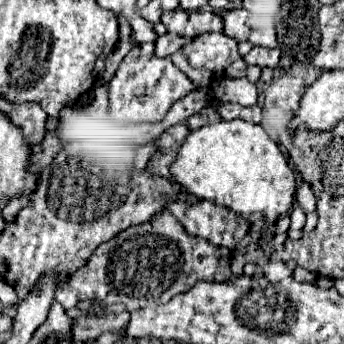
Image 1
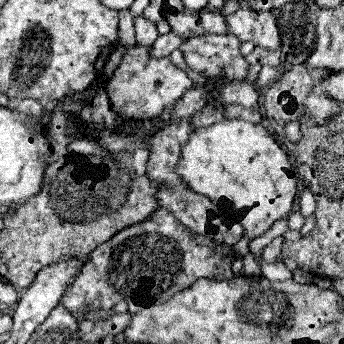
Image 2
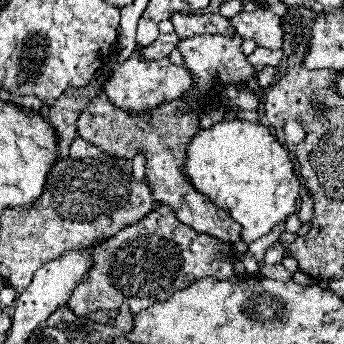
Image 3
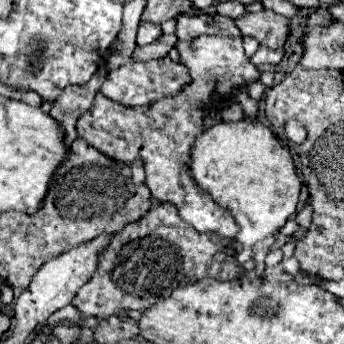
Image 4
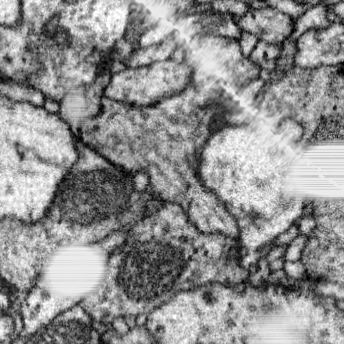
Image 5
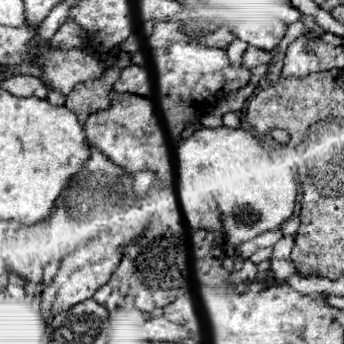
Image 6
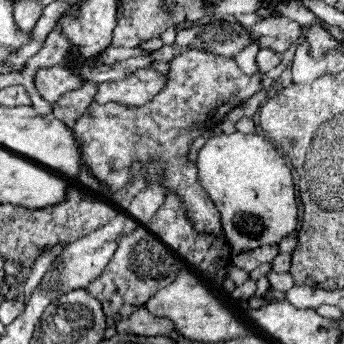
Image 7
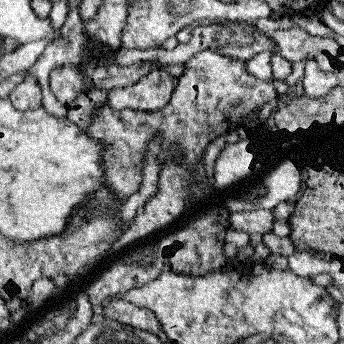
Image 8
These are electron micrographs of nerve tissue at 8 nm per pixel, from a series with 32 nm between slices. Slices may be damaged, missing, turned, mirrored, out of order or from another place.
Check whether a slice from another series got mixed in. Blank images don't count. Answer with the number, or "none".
none

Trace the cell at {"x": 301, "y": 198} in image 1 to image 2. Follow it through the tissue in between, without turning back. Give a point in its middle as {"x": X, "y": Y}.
{"x": 307, "y": 200}

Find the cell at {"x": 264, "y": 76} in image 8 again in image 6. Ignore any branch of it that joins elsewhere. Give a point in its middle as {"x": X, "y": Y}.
{"x": 237, "y": 48}

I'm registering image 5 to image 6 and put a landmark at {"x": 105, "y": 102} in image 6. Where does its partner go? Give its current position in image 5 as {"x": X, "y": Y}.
{"x": 98, "y": 106}

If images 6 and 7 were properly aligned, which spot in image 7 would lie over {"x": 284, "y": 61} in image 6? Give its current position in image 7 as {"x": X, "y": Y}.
{"x": 294, "y": 64}

